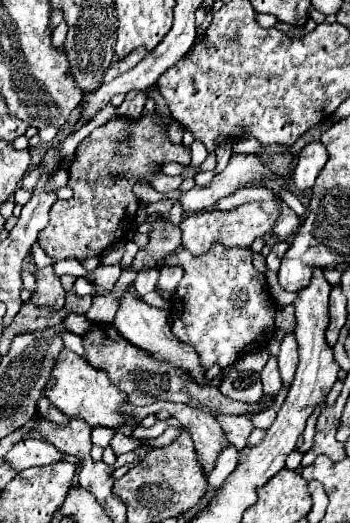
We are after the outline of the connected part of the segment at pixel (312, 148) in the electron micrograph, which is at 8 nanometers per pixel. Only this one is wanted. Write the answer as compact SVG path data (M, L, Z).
M321 141L305 145L303 151L299 153L299 161L297 161L295 171L293 171L295 187L299 191L311 189L315 185L315 179L317 179L319 171L327 163L327 159L329 159L329 155L327 155L327 149Z

